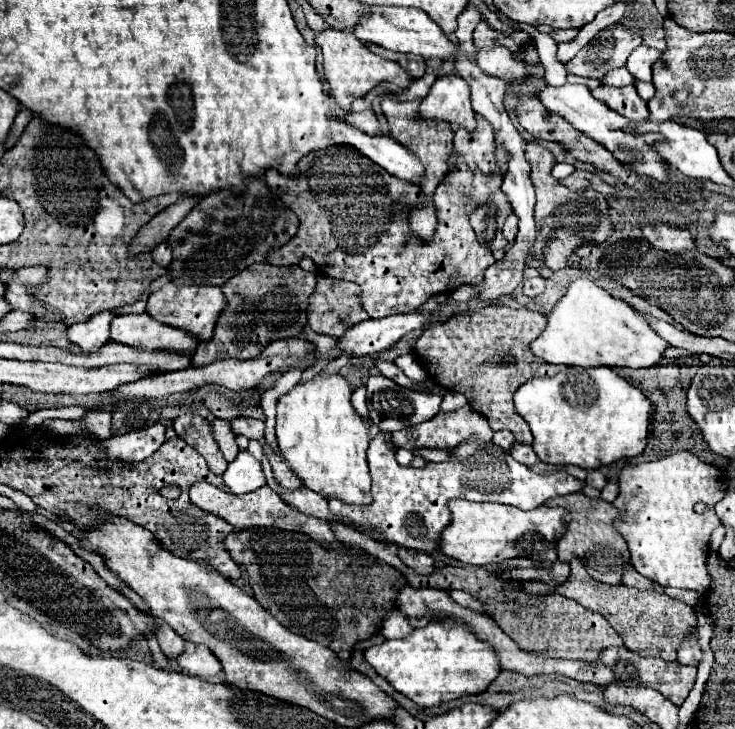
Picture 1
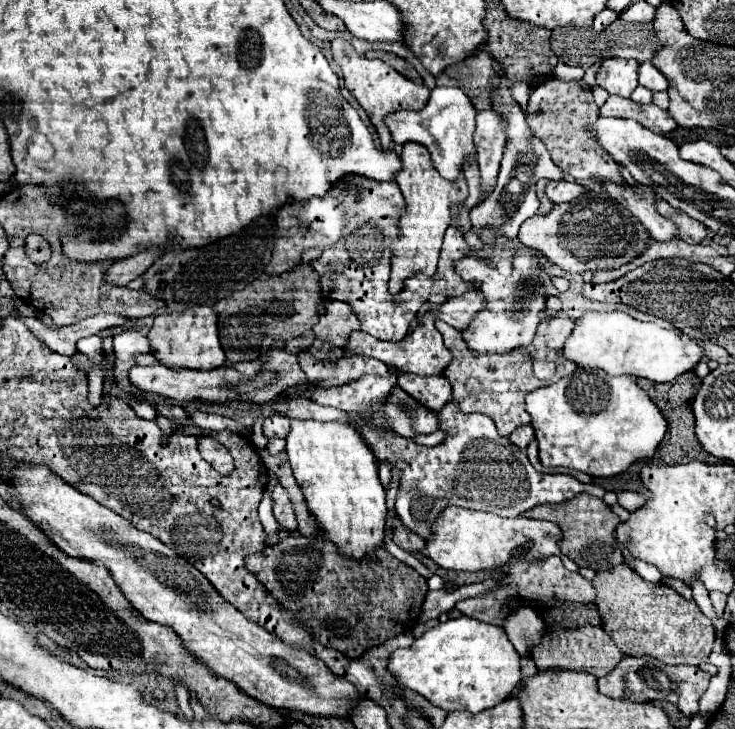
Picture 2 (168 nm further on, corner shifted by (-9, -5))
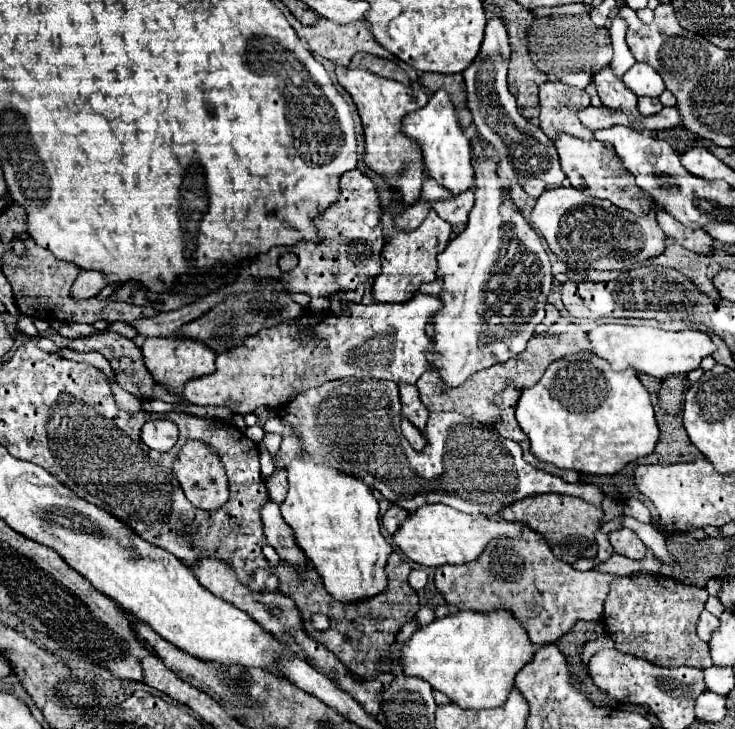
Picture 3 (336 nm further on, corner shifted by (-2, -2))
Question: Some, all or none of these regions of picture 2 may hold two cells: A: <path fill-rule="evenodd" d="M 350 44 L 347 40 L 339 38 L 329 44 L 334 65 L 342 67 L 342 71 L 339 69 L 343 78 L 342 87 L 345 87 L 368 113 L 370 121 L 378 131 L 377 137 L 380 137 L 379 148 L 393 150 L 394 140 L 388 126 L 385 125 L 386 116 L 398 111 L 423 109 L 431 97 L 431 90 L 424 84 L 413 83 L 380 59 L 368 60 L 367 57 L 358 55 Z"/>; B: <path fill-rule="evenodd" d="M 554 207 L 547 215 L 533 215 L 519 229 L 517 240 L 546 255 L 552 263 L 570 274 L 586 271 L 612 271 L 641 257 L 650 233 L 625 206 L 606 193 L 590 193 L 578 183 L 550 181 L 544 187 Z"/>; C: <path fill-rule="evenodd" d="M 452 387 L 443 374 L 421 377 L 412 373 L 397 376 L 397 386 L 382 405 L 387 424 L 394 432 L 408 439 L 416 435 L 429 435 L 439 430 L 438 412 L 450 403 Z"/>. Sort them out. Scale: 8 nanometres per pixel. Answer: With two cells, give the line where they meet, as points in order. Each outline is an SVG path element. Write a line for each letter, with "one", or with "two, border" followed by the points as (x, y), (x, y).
A: one
B: two, border (586, 192), (582, 192), (575, 198), (565, 202), (555, 204)
C: two, border (397, 386), (415, 400), (437, 413)

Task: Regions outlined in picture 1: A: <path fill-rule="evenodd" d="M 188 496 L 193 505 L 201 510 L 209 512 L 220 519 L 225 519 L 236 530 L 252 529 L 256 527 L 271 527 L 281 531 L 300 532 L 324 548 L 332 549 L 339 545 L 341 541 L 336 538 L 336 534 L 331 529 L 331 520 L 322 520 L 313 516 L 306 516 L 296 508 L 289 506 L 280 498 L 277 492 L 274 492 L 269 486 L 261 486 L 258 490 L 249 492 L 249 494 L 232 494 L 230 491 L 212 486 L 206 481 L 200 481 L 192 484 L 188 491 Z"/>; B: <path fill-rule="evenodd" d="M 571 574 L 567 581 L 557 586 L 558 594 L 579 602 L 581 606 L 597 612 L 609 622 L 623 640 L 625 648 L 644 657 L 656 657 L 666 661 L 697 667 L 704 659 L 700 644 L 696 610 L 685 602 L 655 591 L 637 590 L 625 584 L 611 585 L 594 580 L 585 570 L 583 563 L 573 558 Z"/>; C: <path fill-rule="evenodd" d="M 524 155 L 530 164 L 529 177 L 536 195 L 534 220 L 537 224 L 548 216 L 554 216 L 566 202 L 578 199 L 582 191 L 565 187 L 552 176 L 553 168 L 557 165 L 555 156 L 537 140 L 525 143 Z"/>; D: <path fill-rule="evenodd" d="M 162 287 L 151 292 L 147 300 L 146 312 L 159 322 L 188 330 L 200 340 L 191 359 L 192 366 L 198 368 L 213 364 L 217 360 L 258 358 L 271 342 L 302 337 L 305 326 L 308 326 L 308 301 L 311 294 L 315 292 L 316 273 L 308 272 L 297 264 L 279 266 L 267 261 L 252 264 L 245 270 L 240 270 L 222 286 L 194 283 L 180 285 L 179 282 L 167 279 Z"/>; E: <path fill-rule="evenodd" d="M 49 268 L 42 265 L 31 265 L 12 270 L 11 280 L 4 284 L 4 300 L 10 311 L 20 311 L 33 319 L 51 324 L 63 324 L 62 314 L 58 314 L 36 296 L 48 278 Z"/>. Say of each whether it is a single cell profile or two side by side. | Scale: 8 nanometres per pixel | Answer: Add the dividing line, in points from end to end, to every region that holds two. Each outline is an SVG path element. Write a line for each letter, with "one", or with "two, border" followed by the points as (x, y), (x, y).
A: one
B: two, border (696, 624), (683, 636), (677, 646), (676, 660)
C: one
D: two, border (222, 286), (222, 293), (226, 301), (225, 306), (216, 319), (212, 336), (200, 341)
E: one

